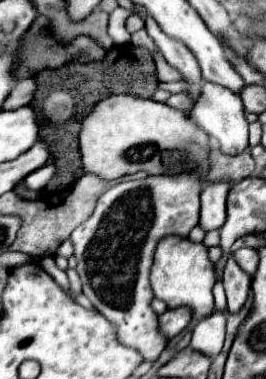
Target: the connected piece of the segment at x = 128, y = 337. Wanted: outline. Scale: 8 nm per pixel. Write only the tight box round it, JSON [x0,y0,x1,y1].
[70,171,202,361]

